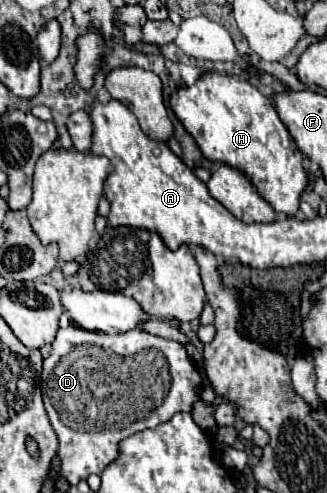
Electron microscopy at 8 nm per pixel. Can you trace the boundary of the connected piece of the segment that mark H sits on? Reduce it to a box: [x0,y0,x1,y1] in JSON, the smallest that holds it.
[171,72,309,216]

